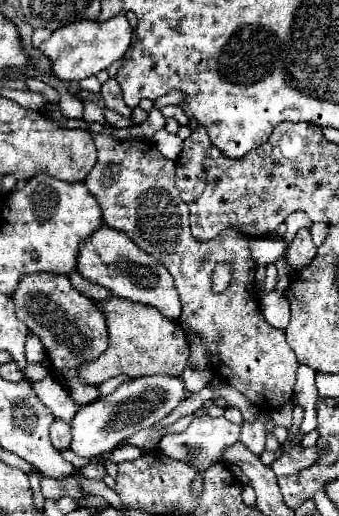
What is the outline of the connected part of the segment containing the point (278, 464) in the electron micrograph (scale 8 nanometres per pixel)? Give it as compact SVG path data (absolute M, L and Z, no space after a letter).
M293 447L291 451L283 453L277 461L273 461L271 469L275 471L275 475L293 475L299 473L301 469L309 469L309 465L313 465L317 461L317 447Z

